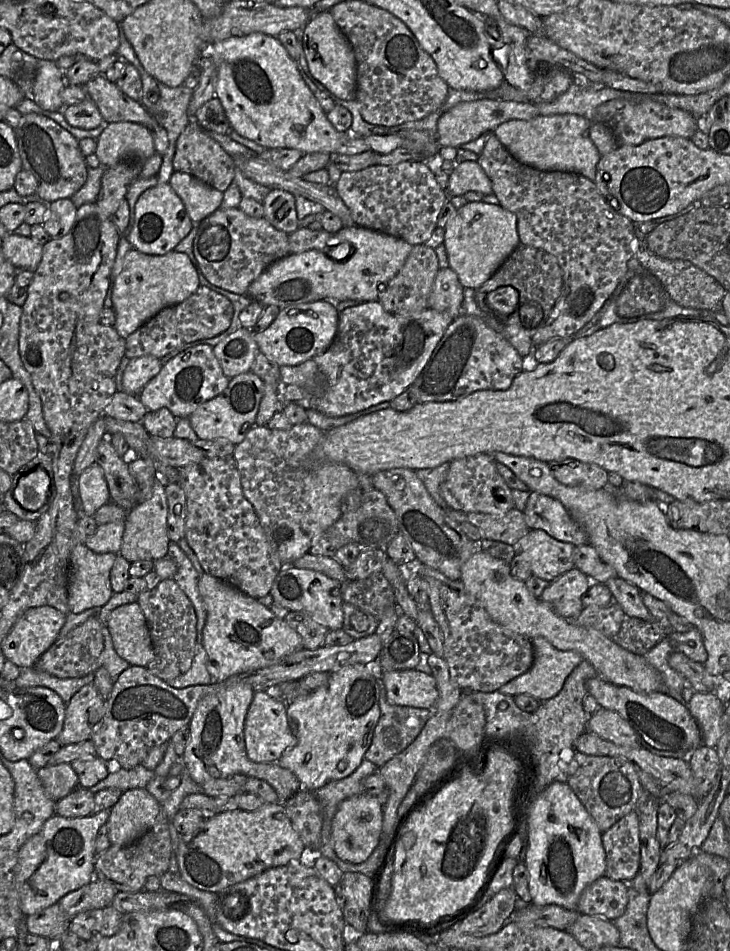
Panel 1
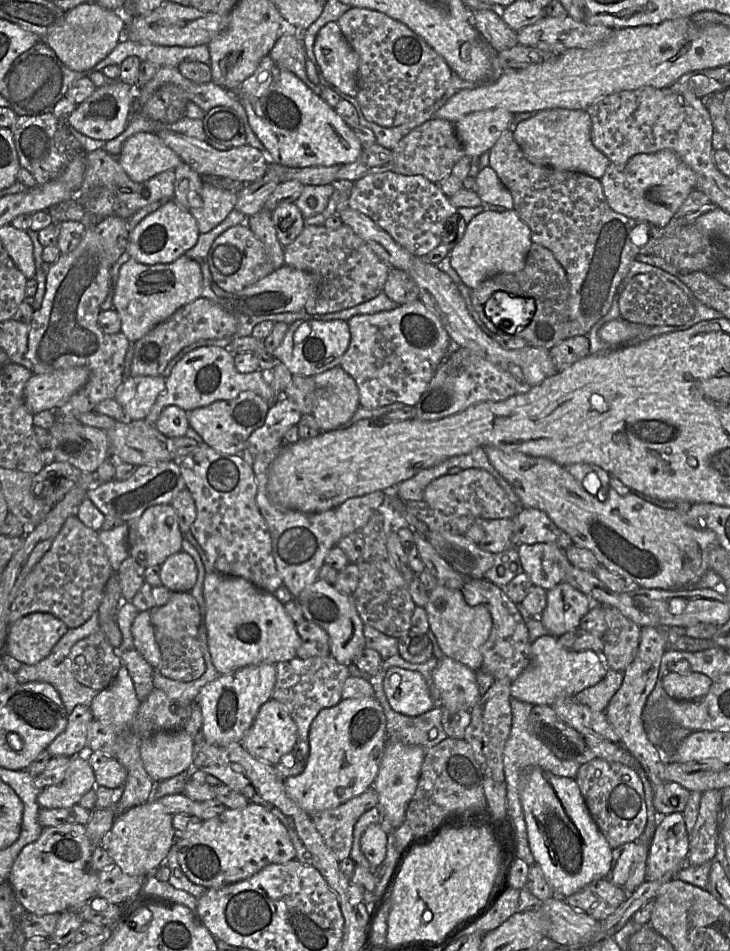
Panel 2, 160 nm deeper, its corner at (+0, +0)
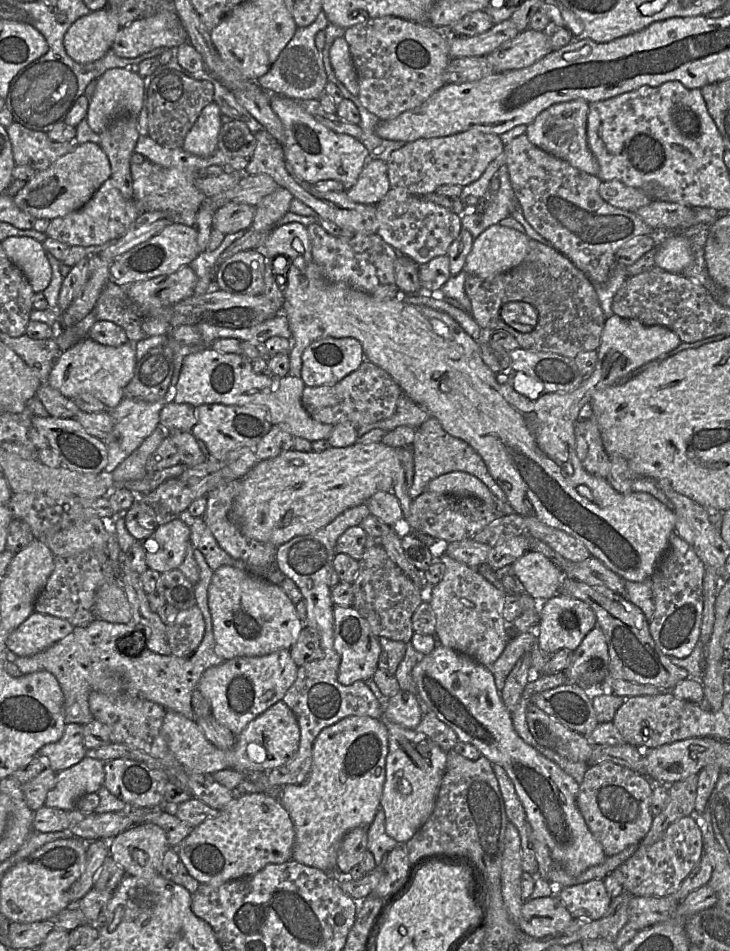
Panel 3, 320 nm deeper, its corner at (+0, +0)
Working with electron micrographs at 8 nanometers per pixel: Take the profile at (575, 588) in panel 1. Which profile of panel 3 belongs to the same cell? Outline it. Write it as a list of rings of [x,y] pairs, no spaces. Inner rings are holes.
[[[560,592],[540,602],[539,611],[540,620],[536,628],[537,648],[549,656],[561,649],[573,652],[596,625],[595,614],[586,603]]]

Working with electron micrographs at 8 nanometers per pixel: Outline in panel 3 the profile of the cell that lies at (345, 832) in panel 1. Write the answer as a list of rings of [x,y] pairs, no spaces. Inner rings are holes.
[[[346,717],[324,728],[316,737],[307,780],[276,792],[294,826],[292,859],[332,875],[342,891],[357,902],[373,893],[383,876],[383,864],[360,880],[353,880],[338,872],[337,855],[343,837],[354,828],[368,827],[380,808],[387,754],[388,730],[381,719]]]

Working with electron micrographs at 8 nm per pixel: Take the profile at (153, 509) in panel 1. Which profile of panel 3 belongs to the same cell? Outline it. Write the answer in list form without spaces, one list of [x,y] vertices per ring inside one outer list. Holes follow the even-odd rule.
[[[179,517],[160,524],[151,536],[142,541],[148,568],[156,570],[159,573],[178,569],[186,556],[187,548],[190,544],[190,530]]]

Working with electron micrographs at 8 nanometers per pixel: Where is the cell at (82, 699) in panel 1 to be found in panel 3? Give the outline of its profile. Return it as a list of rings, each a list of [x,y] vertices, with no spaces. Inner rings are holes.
[[[75,723],[66,724],[61,739],[43,746],[37,753],[37,757],[46,762],[47,768],[56,773],[79,763],[87,755],[84,726]]]

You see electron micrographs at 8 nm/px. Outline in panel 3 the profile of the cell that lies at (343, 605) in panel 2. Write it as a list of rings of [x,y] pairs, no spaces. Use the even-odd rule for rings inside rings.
[[[335,606],[334,615],[334,648],[340,655],[337,680],[340,684],[348,686],[356,681],[372,679],[378,669],[378,660],[381,653],[381,646],[378,637],[375,636],[370,625],[354,607]]]

